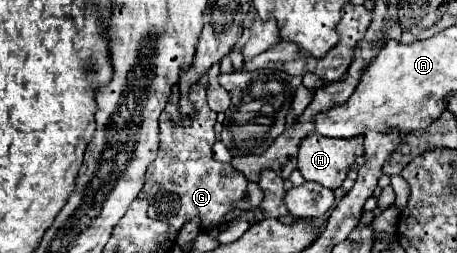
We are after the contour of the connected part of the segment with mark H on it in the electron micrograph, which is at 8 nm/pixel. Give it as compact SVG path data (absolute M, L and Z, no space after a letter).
M319 133L303 137L299 143L299 171L307 181L319 181L327 189L337 189L347 177L349 165L363 155L363 137L333 139Z

